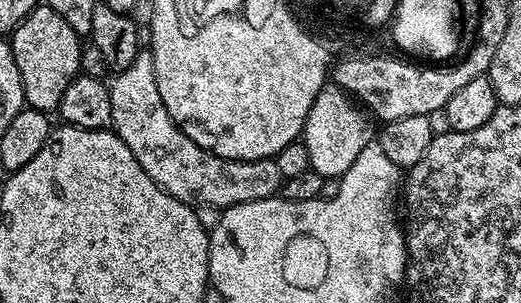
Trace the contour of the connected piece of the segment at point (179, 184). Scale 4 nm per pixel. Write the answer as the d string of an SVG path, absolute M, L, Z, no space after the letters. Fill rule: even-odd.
M149 49L139 50L138 56L132 61L132 65L128 65L128 69L117 72L109 80L108 86L110 89L110 100L112 101L112 117L110 118L110 127L114 134L118 135L124 141L124 145L128 145L128 149L132 149L132 157L136 157L136 161L140 161L140 169L144 169L144 173L148 173L148 177L152 177L152 181L156 181L156 185L160 189L164 189L172 197L176 197L182 203L189 203L191 205L199 205L203 203L206 207L218 207L217 209L225 209L228 207L235 207L241 203L251 203L252 201L260 201L261 199L269 199L279 194L282 185L282 167L277 158L271 157L268 159L255 159L247 161L244 159L225 159L219 155L214 154L213 150L201 147L194 139L189 139L185 135L183 128L179 126L176 120L170 116L168 109L164 109L164 101L160 101L160 89L156 85L156 69L154 68L154 58Z

